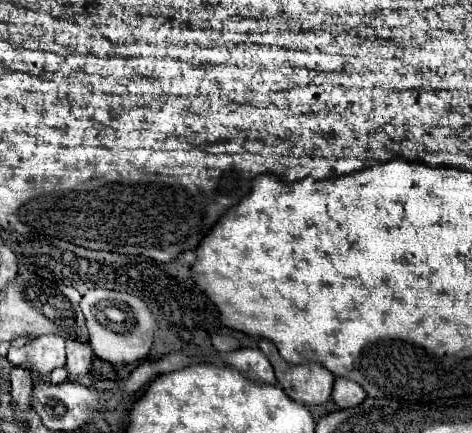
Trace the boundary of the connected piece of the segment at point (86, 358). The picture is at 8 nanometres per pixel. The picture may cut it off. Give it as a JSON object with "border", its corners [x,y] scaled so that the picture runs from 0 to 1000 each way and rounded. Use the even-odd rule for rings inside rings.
{"border":[[[140,785],[140,818],[144,818],[144,868],[161,873],[169,864],[191,859],[195,836],[195,804],[191,794],[165,794],[165,785]]]}

